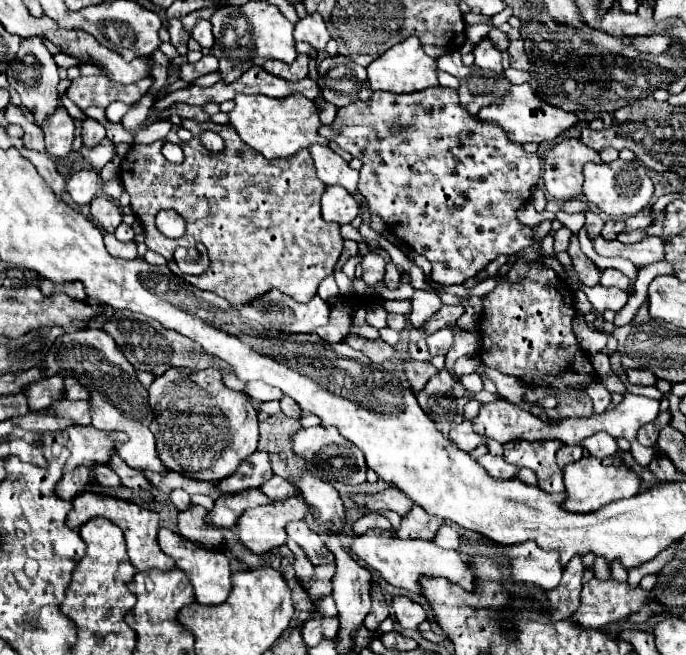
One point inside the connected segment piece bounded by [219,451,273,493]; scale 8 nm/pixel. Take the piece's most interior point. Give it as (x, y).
(255, 470)

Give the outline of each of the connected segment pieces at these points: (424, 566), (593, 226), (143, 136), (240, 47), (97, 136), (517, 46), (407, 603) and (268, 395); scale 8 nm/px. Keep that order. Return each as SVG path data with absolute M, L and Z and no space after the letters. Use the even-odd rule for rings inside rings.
M369 529L365 535L351 537L351 549L361 561L365 561L371 569L375 569L389 585L417 595L421 595L421 577L445 577L451 583L461 585L465 591L473 591L475 587L475 575L471 575L471 569L467 567L465 559L457 551L441 549L431 541L405 541L395 537L393 531Z
M591 211L585 213L585 229L587 229L587 235L589 235L589 237L599 235L601 229L603 229L603 219L601 219L599 215L591 213Z
M163 119L163 121L155 121L151 123L149 127L143 127L135 133L135 141L133 145L139 145L139 143L151 143L151 141L157 141L157 139L163 139L171 129L171 121Z
M247 1L239 7L221 7L211 17L215 47L211 47L211 55L219 59L219 75L223 83L233 83L239 79L249 67L263 65L267 59L277 59L283 63L293 63L297 57L293 25L283 17L277 5L267 1ZM221 37L225 41L221 41Z
M83 119L81 125L83 125L83 131L81 131L83 145L95 147L95 145L99 145L105 139L105 127L99 121L95 121L95 119Z
M511 29L507 33L509 37L509 47L507 47L507 53L509 53L509 61L511 61L511 67L515 69L523 69L523 71L529 71L531 69L531 63L529 63L529 57L523 49L523 37L519 33L519 29Z
M401 595L393 597L391 607L393 607L395 619L397 619L399 625L405 627L405 629L417 629L419 623L427 619L425 609L423 609L419 603L411 601L409 597L401 597Z
M251 381L243 387L243 393L249 397L249 399L255 399L255 401L279 401L283 397L283 393L279 389L273 389L273 387L267 387L265 383L259 383L259 381Z

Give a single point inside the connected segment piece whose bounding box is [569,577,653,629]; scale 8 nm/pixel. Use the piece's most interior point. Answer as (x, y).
(602, 602)

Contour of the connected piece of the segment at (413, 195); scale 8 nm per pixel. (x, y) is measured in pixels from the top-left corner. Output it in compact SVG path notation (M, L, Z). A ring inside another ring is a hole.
M445 87L419 91L415 95L387 95L385 91L375 91L369 101L355 101L355 103L343 107L343 109L337 109L335 121L331 125L321 127L319 133L321 133L321 137L339 143L345 151L349 151L353 157L357 157L357 159L363 161L363 167L359 171L361 173L359 193L365 197L365 201L369 205L369 211L375 213L375 215L379 215L385 221L387 231L391 235L395 235L403 245L407 245L409 249L417 251L419 255L423 255L431 263L431 267L433 267L431 281L435 281L439 285L445 285L445 287L449 287L449 285L461 285L467 279L475 277L481 269L485 269L499 255L515 255L515 253L523 251L525 247L529 247L533 243L533 231L531 231L531 227L521 225L517 221L517 217L515 217L515 211L529 201L531 187L541 181L541 159L535 153L523 151L521 145L509 141L507 135L505 135L505 131L499 125L495 125L495 123L481 123L479 119L475 119L473 115L469 115L467 111L463 111L463 107L459 105L459 99L457 99L455 91L445 89ZM395 123L403 123L403 125L411 123L411 127L409 129L401 129L399 135L391 135L391 129L393 129Z

